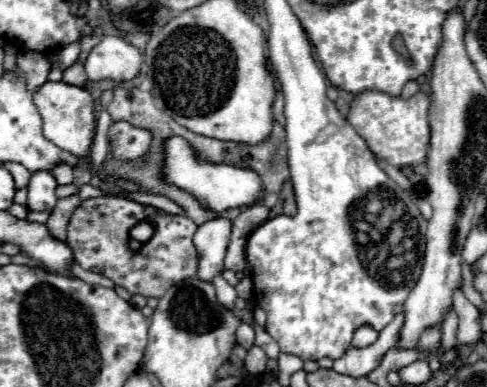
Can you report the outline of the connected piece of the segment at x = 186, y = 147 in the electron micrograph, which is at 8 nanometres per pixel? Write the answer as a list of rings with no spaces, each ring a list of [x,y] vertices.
[[[172,136],[172,138],[164,140],[162,176],[164,176],[166,184],[192,194],[206,210],[212,210],[212,212],[224,212],[228,208],[252,206],[258,202],[258,198],[264,192],[262,178],[258,172],[254,172],[250,168],[240,168],[236,164],[208,162],[182,136]]]

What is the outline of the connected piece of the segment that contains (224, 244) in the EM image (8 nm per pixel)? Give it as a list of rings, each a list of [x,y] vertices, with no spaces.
[[[214,218],[198,226],[194,246],[198,250],[198,278],[212,282],[224,270],[224,254],[228,248],[232,222],[228,218]]]

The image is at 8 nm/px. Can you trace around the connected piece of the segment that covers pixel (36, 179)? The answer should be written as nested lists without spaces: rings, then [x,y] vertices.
[[[34,172],[26,184],[30,210],[52,210],[56,206],[58,182],[50,172]]]

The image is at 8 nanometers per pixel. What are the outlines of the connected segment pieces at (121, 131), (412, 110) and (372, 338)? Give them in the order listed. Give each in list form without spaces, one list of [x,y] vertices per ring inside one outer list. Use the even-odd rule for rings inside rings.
[[[128,122],[112,124],[108,136],[112,140],[114,156],[122,160],[140,160],[148,152],[148,146],[152,140],[150,130],[134,128]]]
[[[362,92],[350,102],[348,122],[366,140],[370,150],[392,166],[416,166],[426,160],[430,128],[428,128],[430,98],[424,92],[414,94],[408,100],[390,96],[384,92]]]
[[[360,326],[352,338],[352,346],[364,348],[364,346],[370,346],[372,342],[376,342],[376,338],[378,338],[378,332],[372,326]]]

